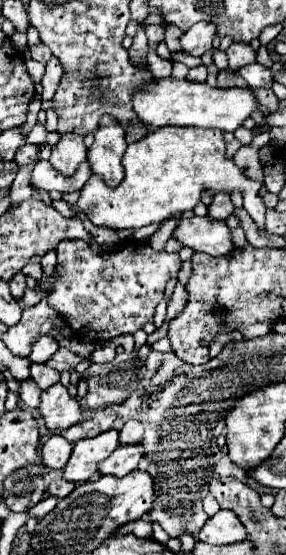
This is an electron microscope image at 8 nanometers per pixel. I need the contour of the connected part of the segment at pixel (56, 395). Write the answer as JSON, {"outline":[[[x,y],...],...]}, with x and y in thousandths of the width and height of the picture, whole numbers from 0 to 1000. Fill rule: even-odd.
{"outline":[[[206,688],[143,706],[136,742],[157,757],[157,771],[178,775],[178,778],[234,775],[283,757],[276,721],[248,717],[234,699]]]}

